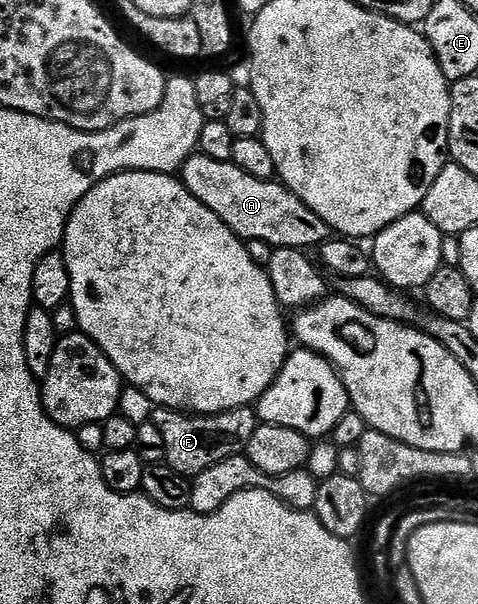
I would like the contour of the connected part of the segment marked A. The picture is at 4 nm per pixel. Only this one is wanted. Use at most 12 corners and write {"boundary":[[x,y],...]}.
{"boundary":[[194,154],[182,183],[235,236],[313,250],[328,224],[279,182]]}

